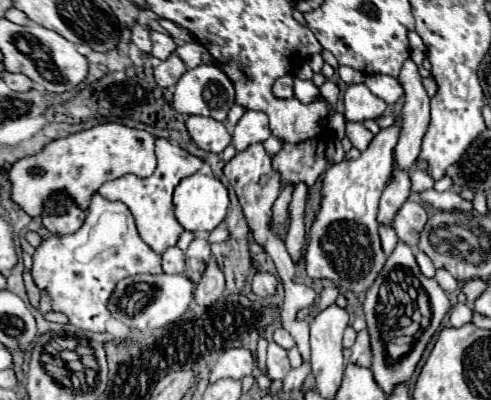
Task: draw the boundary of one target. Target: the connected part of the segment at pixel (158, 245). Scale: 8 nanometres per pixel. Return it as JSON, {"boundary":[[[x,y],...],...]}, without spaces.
{"boundary":[[[156,138],[156,158],[158,158],[158,166],[156,172],[148,178],[138,178],[134,174],[124,174],[116,180],[104,182],[100,186],[100,194],[108,200],[120,200],[124,202],[130,212],[136,218],[136,226],[140,232],[140,238],[158,254],[162,254],[166,248],[174,246],[180,238],[180,234],[184,232],[184,228],[178,224],[176,216],[174,216],[174,204],[172,204],[172,192],[178,186],[178,182],[186,176],[192,176],[194,172],[200,170],[202,160],[188,154],[186,150],[182,150],[178,144],[172,144],[166,138]]]}

